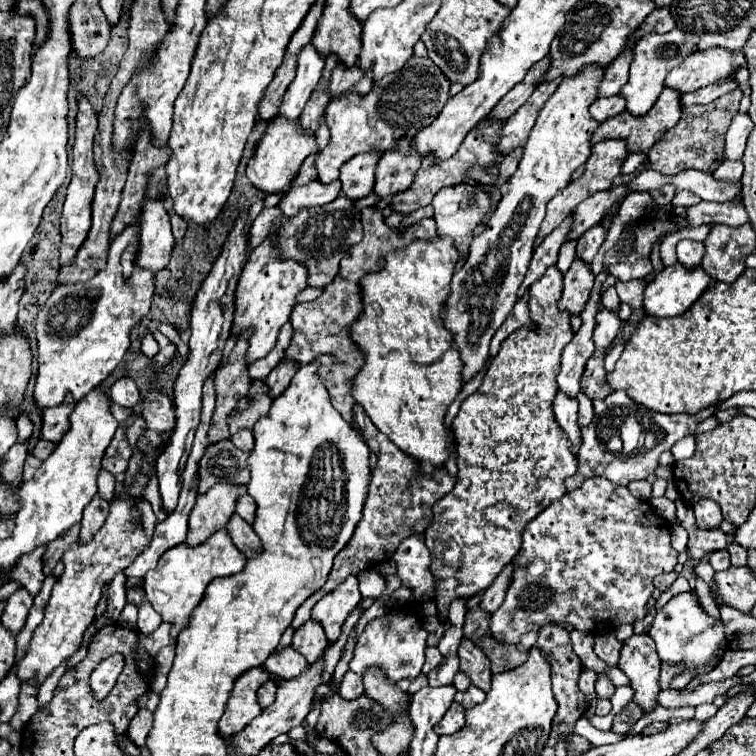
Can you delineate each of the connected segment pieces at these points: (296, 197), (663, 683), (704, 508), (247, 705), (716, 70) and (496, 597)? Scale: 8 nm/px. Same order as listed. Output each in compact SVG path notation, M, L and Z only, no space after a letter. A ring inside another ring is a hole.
M311 181L309 185L303 187L293 187L285 199L279 203L283 207L283 215L295 215L299 207L313 207L313 205L327 205L331 199L337 199L341 193L341 181L323 185L319 181Z
M661 663L659 687L661 687L661 689L667 689L667 687L669 687L669 683L671 683L671 679L673 679L675 675L679 675L679 673L681 673L681 669L679 669L677 665L673 665L673 663Z
M699 499L699 501L693 505L693 509L695 509L697 523L699 523L699 527L703 527L703 529L715 529L715 527L719 527L719 523L723 521L719 505L717 505L715 501L711 501L711 499Z
M263 667L245 671L231 691L231 699L227 709L219 721L219 735L229 737L235 731L241 731L255 715L259 715L261 707L257 703L257 689L269 679L269 673Z
M719 47L695 51L679 67L671 69L663 85L679 93L691 93L717 83L723 75L731 75L737 67L745 67L745 63L743 53L735 55Z
M507 565L505 571L491 583L491 587L485 589L485 593L483 593L481 601L479 601L479 609L487 611L487 613L493 613L503 603L503 595L505 595L507 583L511 581L511 567L513 565Z

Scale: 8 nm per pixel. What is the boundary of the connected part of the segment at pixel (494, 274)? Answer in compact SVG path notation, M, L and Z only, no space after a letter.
M585 67L575 79L563 79L557 91L541 109L537 123L523 149L517 171L507 183L507 191L497 203L489 225L471 241L465 265L451 279L451 293L445 299L441 321L453 333L453 343L463 361L461 377L471 381L483 367L489 355L489 341L503 325L517 301L517 289L529 269L533 243L539 225L545 217L545 205L571 183L577 167L585 165L591 155L589 139L597 129L589 115L591 101L597 99L597 87L605 67Z

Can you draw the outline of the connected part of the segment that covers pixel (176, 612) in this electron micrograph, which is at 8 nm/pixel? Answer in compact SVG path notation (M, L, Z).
M217 531L207 539L207 543L199 547L187 547L181 543L171 551L165 551L155 569L145 575L145 597L153 605L153 609L161 615L163 623L171 625L171 637L177 639L179 631L187 625L191 611L199 605L205 587L215 577L227 577L233 573L241 573L245 569L247 557L233 545L227 531Z

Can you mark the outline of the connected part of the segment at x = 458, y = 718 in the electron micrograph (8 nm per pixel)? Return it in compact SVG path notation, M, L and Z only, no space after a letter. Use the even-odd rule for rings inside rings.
M451 703L445 717L435 725L437 735L451 735L465 725L465 709L459 703Z

